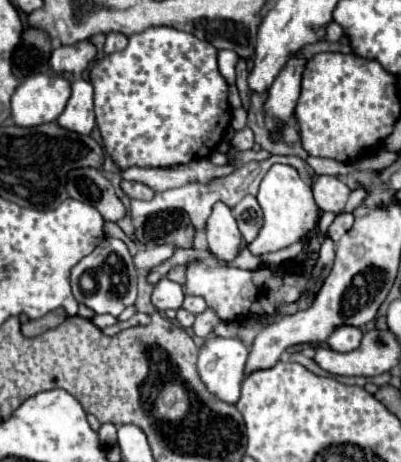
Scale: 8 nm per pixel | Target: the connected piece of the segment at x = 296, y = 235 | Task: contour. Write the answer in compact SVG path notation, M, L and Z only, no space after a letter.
M280 163L272 165L258 187L256 199L264 213L264 225L262 225L258 237L246 245L252 255L266 255L266 253L284 249L284 247L304 239L306 233L310 229L314 229L318 215L320 215L320 211L314 203L310 185L304 179L300 179L298 171L292 165L280 165Z

